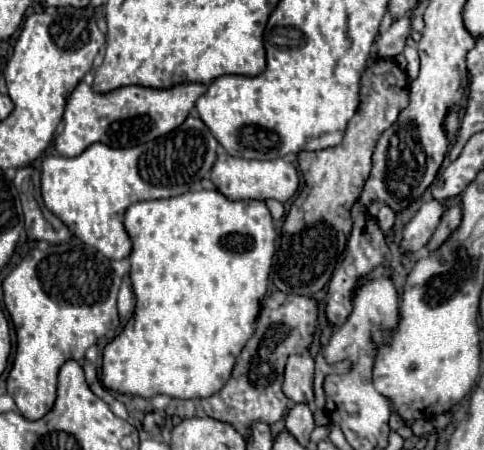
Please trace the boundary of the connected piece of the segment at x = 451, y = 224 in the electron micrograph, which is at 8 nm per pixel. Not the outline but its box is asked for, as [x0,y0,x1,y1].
[428,205,462,251]

